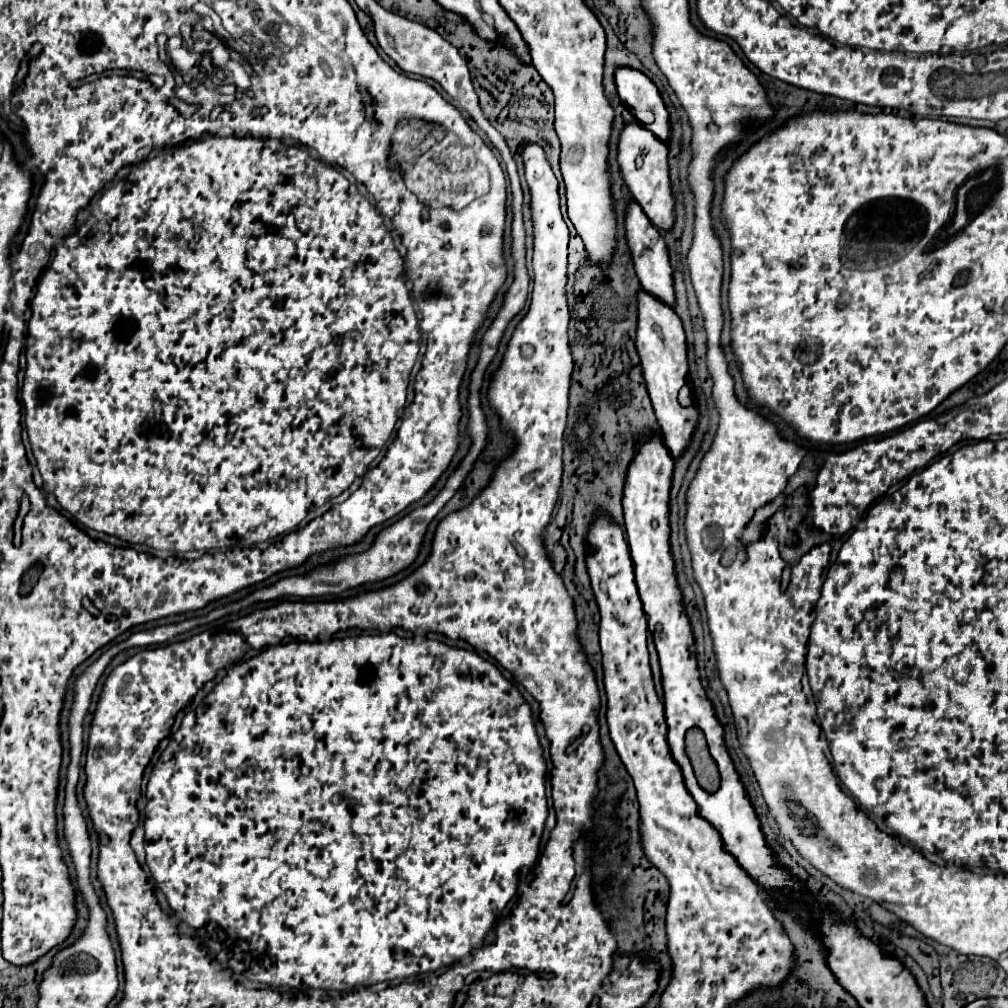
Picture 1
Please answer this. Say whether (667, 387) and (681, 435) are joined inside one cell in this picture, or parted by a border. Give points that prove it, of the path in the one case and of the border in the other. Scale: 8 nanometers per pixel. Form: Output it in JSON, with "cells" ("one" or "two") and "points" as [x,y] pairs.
{"cells":"one","points":[[670,411]]}

